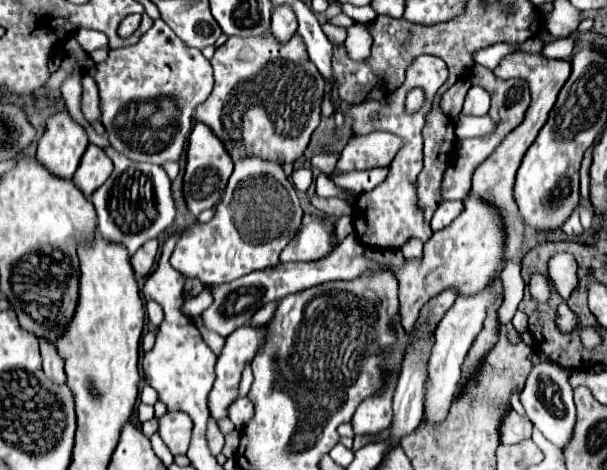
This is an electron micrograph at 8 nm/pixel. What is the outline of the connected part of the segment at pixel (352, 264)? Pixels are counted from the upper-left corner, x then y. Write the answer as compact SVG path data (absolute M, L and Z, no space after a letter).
M348 234L332 254L326 254L320 260L314 262L292 262L292 264L278 264L268 270L256 270L252 274L246 274L244 278L238 278L236 282L230 284L220 284L220 286L210 286L214 302L210 308L202 312L202 324L206 330L212 330L220 336L230 336L236 328L244 326L250 322L250 318L260 310L264 304L274 302L284 298L284 294L300 292L306 290L308 286L324 284L328 280L352 280L360 276L364 270L380 270L380 266L368 262L364 256L364 244L356 238L356 234Z

